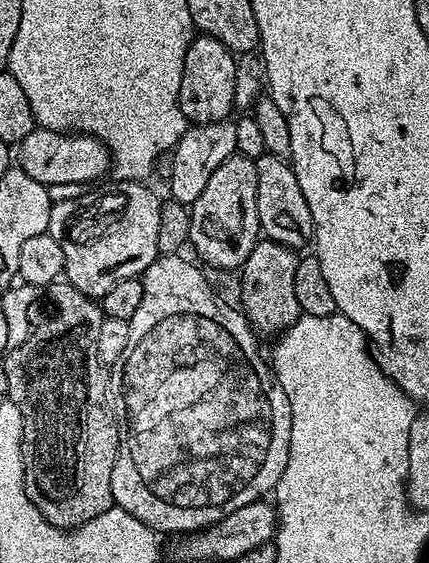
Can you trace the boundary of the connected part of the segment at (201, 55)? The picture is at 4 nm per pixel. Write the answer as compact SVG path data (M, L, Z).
M195 34L194 40L188 45L188 53L184 57L184 77L180 77L180 109L191 124L220 122L231 118L230 110L235 110L236 77L239 60L235 52L226 48L216 37Z

